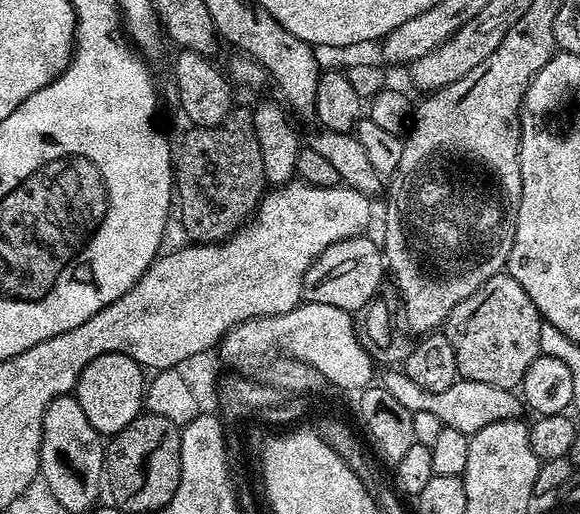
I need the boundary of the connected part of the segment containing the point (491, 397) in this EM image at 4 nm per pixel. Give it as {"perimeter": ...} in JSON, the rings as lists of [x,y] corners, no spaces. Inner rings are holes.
{"perimeter":[[[386,370],[380,380],[381,387],[392,394],[392,398],[397,398],[404,405],[404,410],[409,412],[431,412],[440,418],[443,428],[460,430],[465,436],[472,437],[484,426],[492,426],[492,422],[501,420],[513,420],[521,417],[524,412],[524,404],[521,399],[511,389],[500,386],[488,386],[488,382],[472,382],[461,378],[455,380],[448,390],[439,392],[429,392],[420,390],[412,378],[408,378],[405,370]],[[398,371],[398,372],[394,372]]]}

